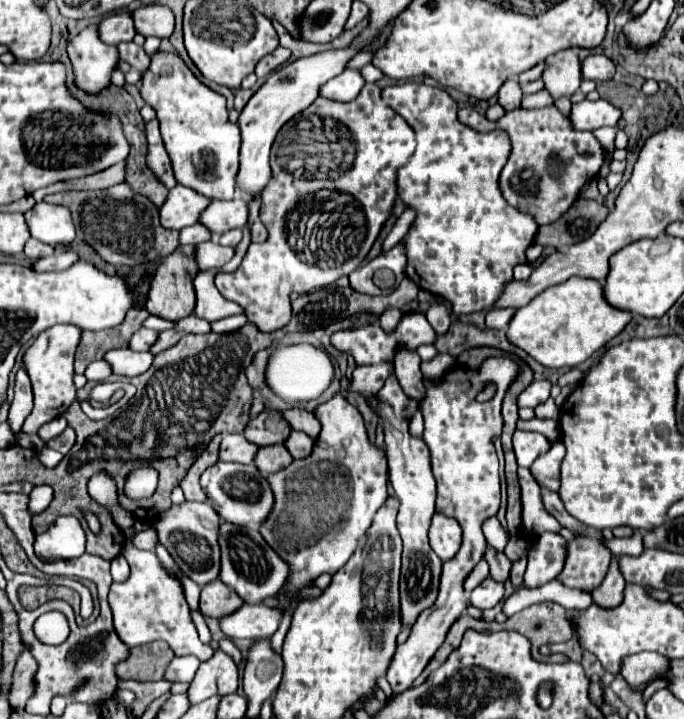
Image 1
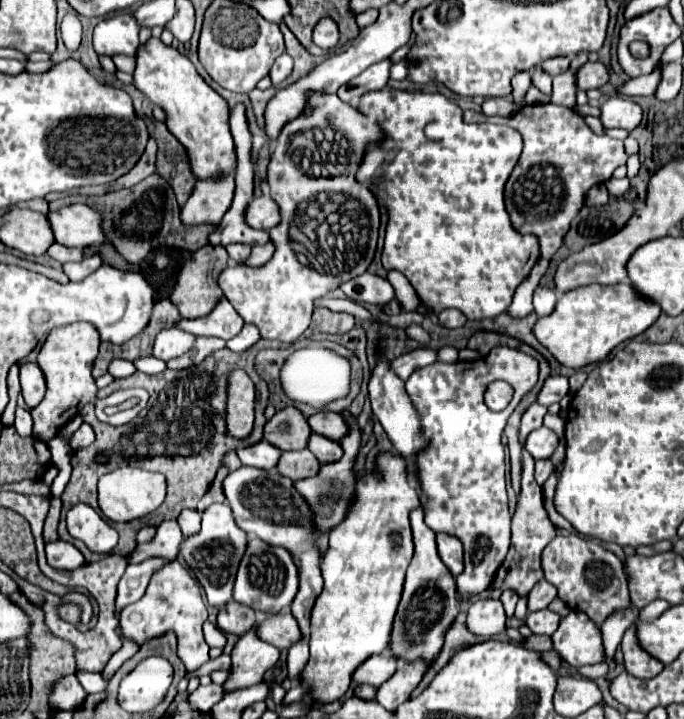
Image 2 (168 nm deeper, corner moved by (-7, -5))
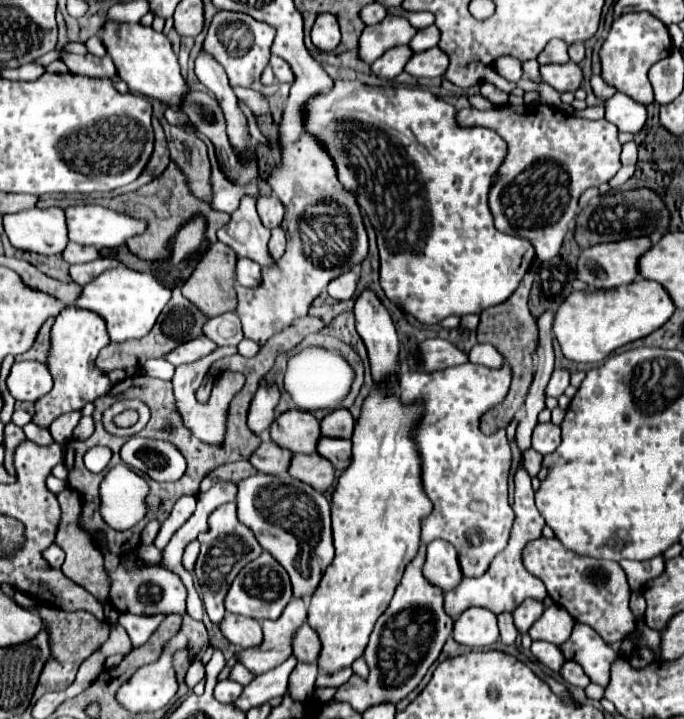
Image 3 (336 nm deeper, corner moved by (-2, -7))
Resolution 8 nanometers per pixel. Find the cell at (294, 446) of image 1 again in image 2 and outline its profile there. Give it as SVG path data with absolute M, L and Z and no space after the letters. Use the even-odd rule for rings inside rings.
M318 433L310 435L308 449L320 459L320 463L334 463L334 461L338 461L344 455L344 451L342 451L338 441L332 441L332 439L322 437Z

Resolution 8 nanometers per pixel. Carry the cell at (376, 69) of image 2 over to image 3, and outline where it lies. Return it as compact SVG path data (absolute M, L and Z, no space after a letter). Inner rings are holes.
M407 45L393 47L371 65L371 73L379 79L395 79L403 71L403 67L411 55L413 55L413 51Z

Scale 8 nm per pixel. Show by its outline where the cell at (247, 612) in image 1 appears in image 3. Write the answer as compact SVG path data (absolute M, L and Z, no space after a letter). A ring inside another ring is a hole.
M307 623L301 625L301 629L297 629L297 635L293 635L293 655L297 657L297 661L315 663L319 651L321 643L317 633Z

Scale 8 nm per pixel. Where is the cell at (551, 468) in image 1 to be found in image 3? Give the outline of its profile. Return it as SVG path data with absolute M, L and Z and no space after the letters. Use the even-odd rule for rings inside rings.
M529 449L529 451L525 451L523 459L525 459L523 463L525 463L525 469L527 469L527 473L529 473L531 477L537 477L537 473L541 471L541 461L543 461L543 457L541 457L537 451Z

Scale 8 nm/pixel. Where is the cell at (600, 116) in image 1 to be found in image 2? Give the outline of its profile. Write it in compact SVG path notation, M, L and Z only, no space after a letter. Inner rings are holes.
M614 97L602 105L600 121L604 127L620 127L632 131L642 121L642 107L632 99Z

